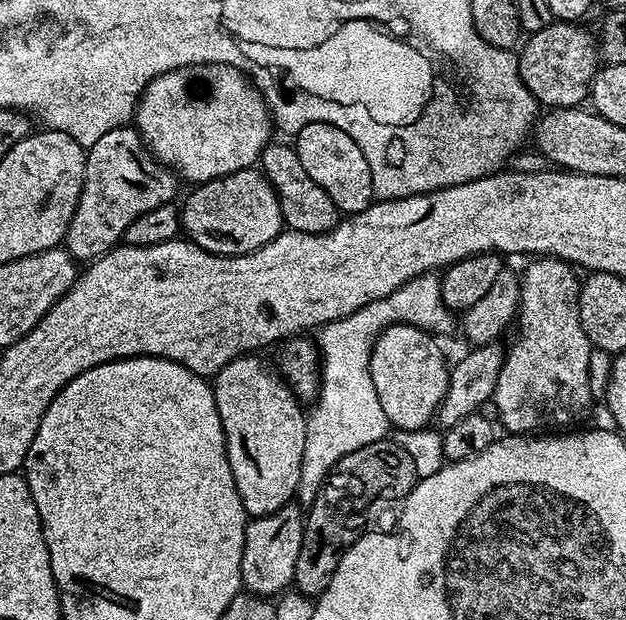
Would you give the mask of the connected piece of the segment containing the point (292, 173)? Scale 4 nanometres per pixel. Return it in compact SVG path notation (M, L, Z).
M269 142L260 155L258 163L262 168L262 174L268 178L268 182L276 190L285 228L289 231L314 233L315 235L333 231L336 224L340 222L342 213L336 208L334 201L326 197L326 189L322 189L322 185L315 183L307 175L302 161L298 161L295 146L288 144L287 147L284 143L276 142Z

